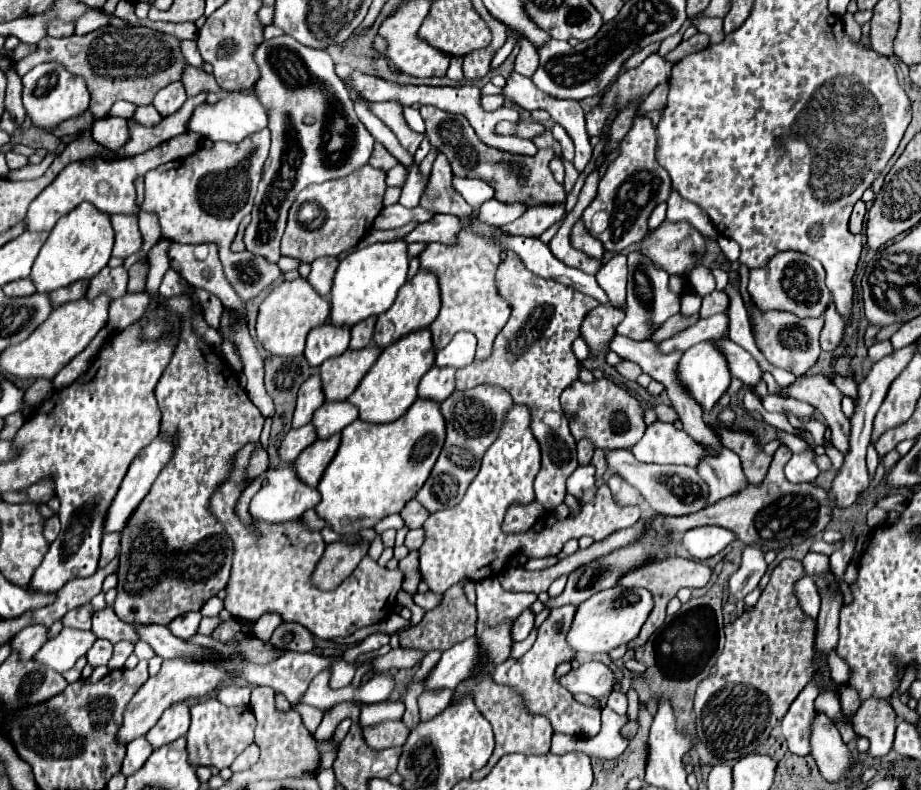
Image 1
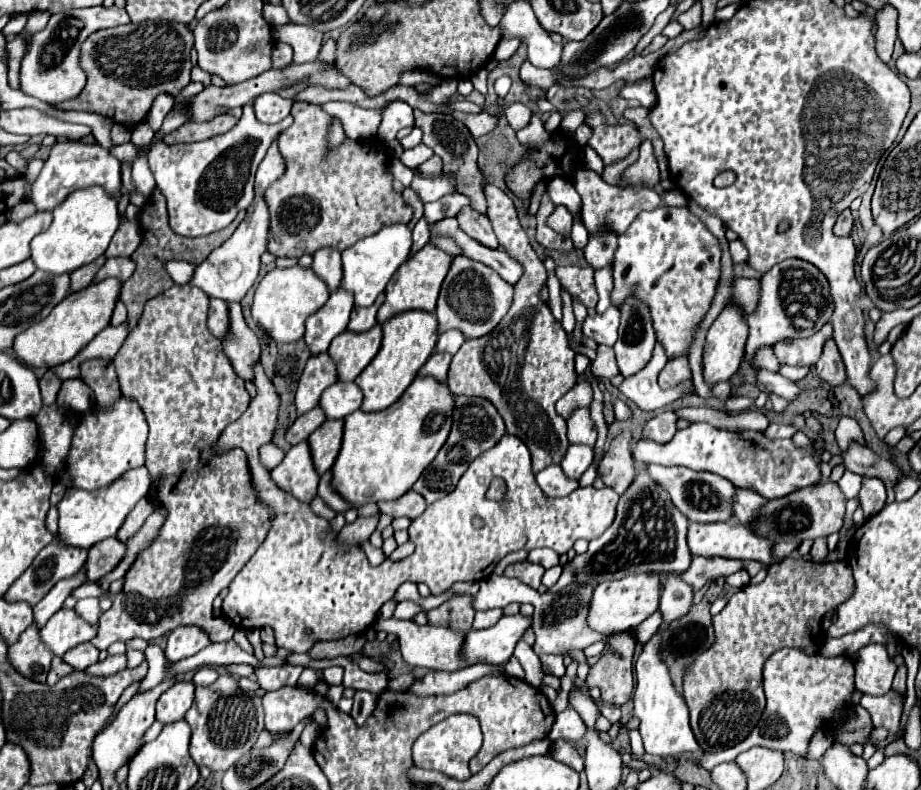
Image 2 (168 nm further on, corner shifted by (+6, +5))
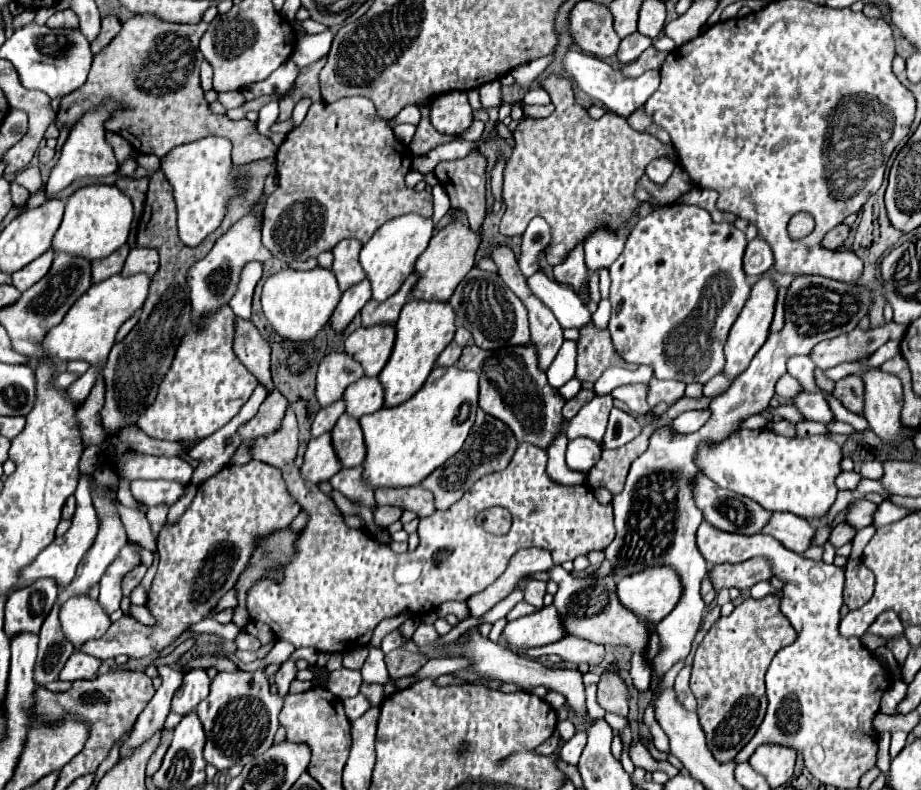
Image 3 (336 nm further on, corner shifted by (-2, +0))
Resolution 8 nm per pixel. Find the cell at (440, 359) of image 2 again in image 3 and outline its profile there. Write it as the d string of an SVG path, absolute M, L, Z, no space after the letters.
M451 342L451 344L441 352L441 356L439 356L439 360L437 360L437 366L441 366L441 368L455 366L455 362L459 360L459 356L461 356L461 348L459 348L455 342Z

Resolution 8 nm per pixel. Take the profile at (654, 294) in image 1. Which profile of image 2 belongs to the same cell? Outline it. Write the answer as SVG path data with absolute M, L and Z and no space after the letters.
M635 297L621 305L621 327L619 339L615 343L617 365L623 377L635 375L641 371L653 355L655 331L651 325L649 307L639 303Z

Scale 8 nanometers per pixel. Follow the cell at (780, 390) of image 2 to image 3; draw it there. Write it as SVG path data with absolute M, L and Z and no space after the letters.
M799 392L797 396L793 396L793 404L795 408L807 418L807 420L815 420L815 422L831 422L833 414L829 410L829 404L825 402L823 394L817 392Z

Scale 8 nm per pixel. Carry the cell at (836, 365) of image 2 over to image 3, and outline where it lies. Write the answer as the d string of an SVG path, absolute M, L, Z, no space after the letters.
M855 374L835 382L833 396L843 402L843 406L855 414L863 412L863 380Z

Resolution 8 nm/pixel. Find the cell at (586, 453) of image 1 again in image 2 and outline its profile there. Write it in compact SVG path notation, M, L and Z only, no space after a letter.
M579 407L575 413L567 419L567 437L571 443L583 443L593 447L597 439L597 429L591 419L589 407Z

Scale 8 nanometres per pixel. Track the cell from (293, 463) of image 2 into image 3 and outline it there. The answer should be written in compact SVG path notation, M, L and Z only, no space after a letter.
M323 434L319 438L311 438L301 464L301 478L311 484L321 484L331 480L341 470L341 464L335 456L331 436Z

